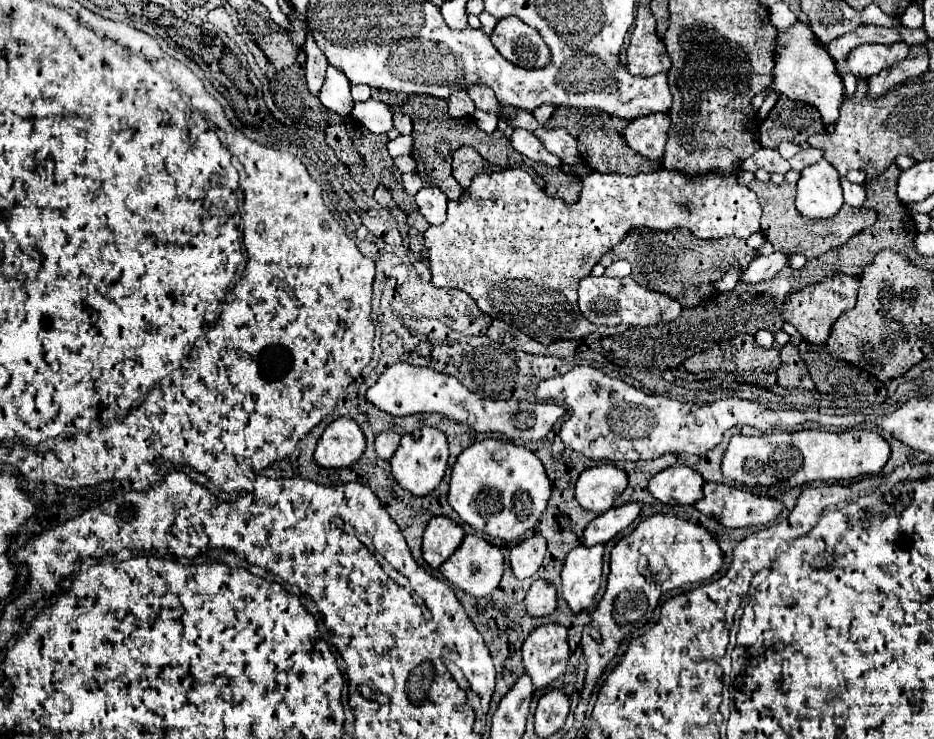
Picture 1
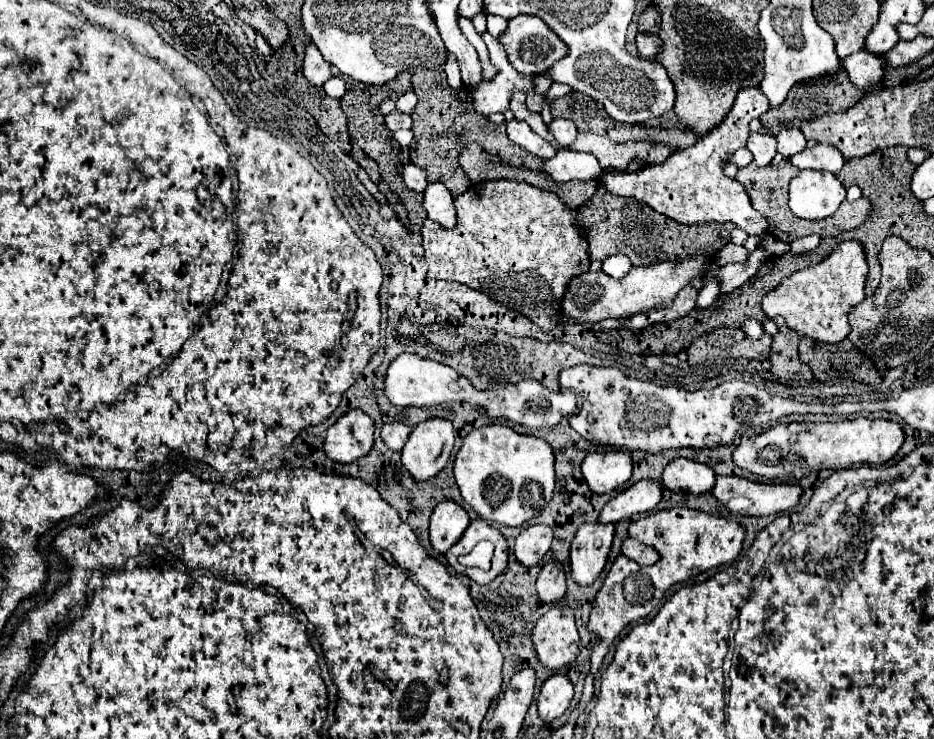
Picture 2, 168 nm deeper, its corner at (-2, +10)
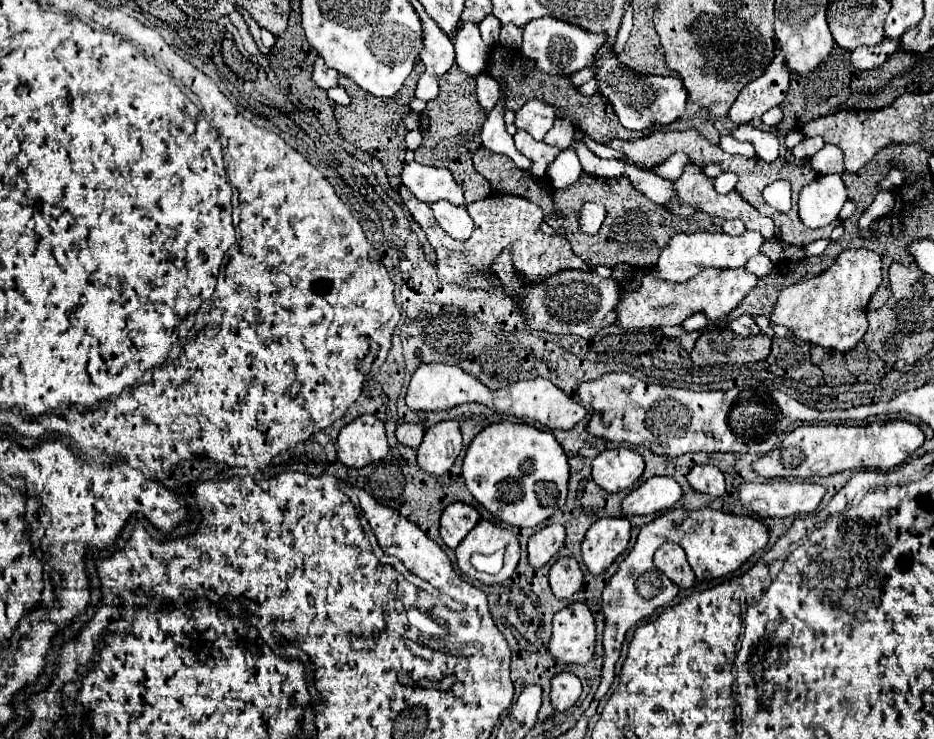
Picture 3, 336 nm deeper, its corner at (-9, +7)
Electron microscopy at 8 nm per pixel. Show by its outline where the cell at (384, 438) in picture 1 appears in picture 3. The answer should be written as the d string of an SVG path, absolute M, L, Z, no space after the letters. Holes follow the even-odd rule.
M406 423L406 425L398 425L398 429L396 429L396 439L410 449L418 449L418 445L422 443L422 437L424 437L422 425Z

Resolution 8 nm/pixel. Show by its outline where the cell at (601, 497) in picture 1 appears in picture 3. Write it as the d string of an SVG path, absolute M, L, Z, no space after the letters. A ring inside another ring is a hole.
M626 447L606 449L592 461L594 481L604 491L610 491L610 493L618 493L634 487L642 471L644 471L642 455Z

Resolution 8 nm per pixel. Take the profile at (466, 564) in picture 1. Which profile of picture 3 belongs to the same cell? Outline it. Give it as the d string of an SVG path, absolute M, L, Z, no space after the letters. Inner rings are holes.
M480 521L464 539L462 543L456 547L456 559L458 559L458 567L462 573L466 573L472 579L478 579L486 585L494 585L494 583L504 583L506 579L512 577L512 573L516 571L518 559L520 559L520 545L518 539L512 531L496 527L490 521ZM496 549L504 549L504 569L498 575L488 575L488 573L478 573L472 565L470 565L470 555L472 553L494 553Z

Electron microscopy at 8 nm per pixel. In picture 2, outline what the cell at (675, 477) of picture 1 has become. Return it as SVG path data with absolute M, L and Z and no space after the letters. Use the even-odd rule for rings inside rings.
M677 458L667 464L661 478L663 486L671 492L705 494L715 484L715 472L707 464L699 464L687 458Z

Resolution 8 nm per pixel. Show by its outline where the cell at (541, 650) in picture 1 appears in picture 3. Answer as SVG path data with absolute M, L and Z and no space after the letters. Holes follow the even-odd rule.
M572 603L554 615L548 651L556 661L586 665L594 655L594 641L594 617L584 603Z

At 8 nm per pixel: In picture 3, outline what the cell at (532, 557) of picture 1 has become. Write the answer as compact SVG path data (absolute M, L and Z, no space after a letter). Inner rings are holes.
M546 525L536 531L528 539L528 561L534 569L544 567L562 547L564 543L564 527L562 525Z

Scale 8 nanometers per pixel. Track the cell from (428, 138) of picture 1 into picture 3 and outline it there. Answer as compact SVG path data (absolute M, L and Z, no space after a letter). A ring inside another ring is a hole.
M456 65L452 71L438 77L440 93L436 99L428 101L426 109L420 113L420 133L422 145L416 149L416 163L446 167L452 171L456 183L464 189L464 203L484 199L491 193L489 182L474 169L472 151L480 147L480 133L486 121L486 111L476 99L476 81L470 75L464 75Z

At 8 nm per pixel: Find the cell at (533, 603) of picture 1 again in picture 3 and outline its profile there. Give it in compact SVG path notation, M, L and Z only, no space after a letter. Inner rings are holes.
M574 557L558 559L550 569L550 587L556 599L572 597L584 583L584 573Z

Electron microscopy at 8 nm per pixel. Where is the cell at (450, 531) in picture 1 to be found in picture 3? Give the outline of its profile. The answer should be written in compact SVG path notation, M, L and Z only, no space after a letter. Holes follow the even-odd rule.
M452 503L444 509L442 519L440 519L440 535L442 541L450 547L456 549L460 541L468 535L468 531L480 521L480 513L466 503Z

